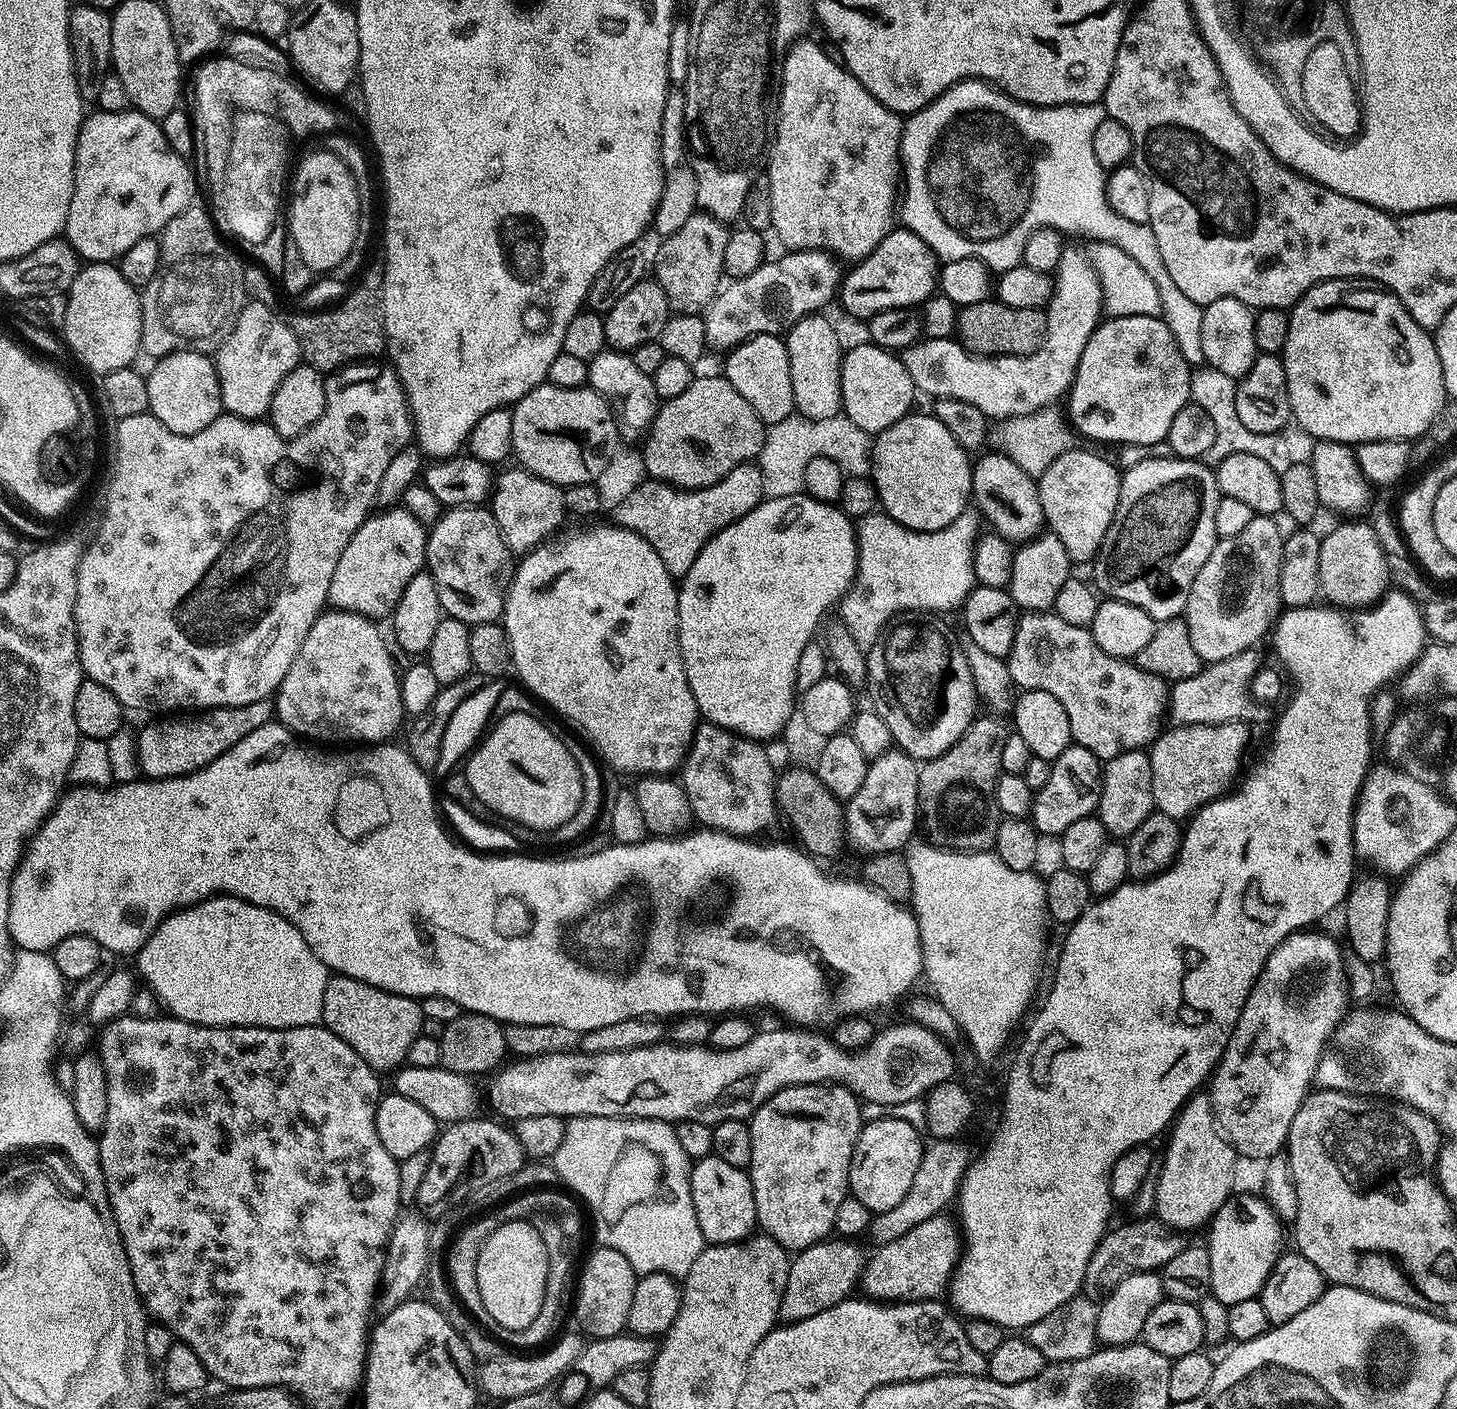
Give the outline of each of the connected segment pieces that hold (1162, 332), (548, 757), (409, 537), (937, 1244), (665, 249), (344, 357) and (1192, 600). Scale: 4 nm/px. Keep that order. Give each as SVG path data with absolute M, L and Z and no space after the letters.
M1136 315L1109 317L1101 321L1079 359L1078 370L1068 392L1070 410L1068 418L1088 438L1102 442L1150 446L1163 443L1175 414L1190 399L1191 365L1178 350L1170 328L1158 316Z
M526 711L506 714L505 716L500 717L499 720L496 721L494 730L490 730L490 734L485 736L484 739L473 748L471 756L468 757L466 763L463 765L462 775L468 780L468 785L473 790L474 794L478 799L481 799L490 810L496 811L502 818L513 819L514 822L521 823L523 826L528 826L536 831L549 833L558 826L570 822L570 818L574 818L574 814L582 802L582 794L584 793L582 790L582 774L580 773L580 761L575 760L575 758L570 755L570 750L566 750L564 736L560 734L555 736L555 734L552 733L538 717L532 715L533 713L531 711Z
M400 507L369 515L358 526L354 538L346 542L346 550L342 550L338 566L334 566L334 578L330 578L328 604L333 609L366 616L373 622L380 622L383 616L391 617L398 598L402 598L402 590L406 590L406 582L425 567L426 528L416 521L414 513Z
M944 1214L929 1218L921 1222L912 1230L907 1230L903 1236L888 1242L875 1249L872 1261L863 1265L859 1287L864 1287L863 1295L877 1302L899 1302L909 1304L915 1300L934 1300L941 1294L940 1291L947 1289L950 1279L962 1251L962 1238L957 1227L947 1220Z
M697 211L677 232L663 237L661 244L664 245L654 256L654 279L662 286L673 313L703 313L720 291L724 276L724 251L730 235L729 229L724 228L727 227L707 212Z
M379 263L368 264L363 278L368 288L354 289L341 304L336 304L325 312L312 312L309 316L296 316L288 320L290 330L294 330L294 338L298 338L300 343L303 363L312 365L322 373L331 374L357 362L371 361L368 360L371 356L376 356L379 352L381 355L385 351L382 296L377 291L384 286L384 269Z
M1253 515L1252 521L1241 532L1217 539L1210 558L1206 558L1206 566L1198 570L1182 618L1189 630L1190 643L1204 664L1222 662L1222 658L1234 658L1234 654L1242 654L1247 648L1256 648L1259 640L1273 631L1282 611L1280 571L1285 538L1276 522L1270 516Z

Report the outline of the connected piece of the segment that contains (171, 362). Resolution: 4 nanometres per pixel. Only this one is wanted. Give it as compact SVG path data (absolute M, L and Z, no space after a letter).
M171 352L155 361L152 373L147 373L148 411L158 417L162 426L174 434L198 434L210 422L222 415L220 383L216 365L203 352Z

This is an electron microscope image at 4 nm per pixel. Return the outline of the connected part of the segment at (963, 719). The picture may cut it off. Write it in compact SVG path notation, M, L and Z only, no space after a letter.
M910 612L897 615L887 631L877 640L875 646L867 649L866 652L868 658L866 688L872 691L872 700L876 703L872 703L874 710L881 716L883 722L886 722L886 726L889 727L889 734L894 741L895 747L899 751L905 752L906 755L912 757L917 762L933 760L941 756L946 750L950 750L950 746L954 746L954 742L958 742L958 738L962 738L962 734L971 726L974 717L977 715L976 706L978 708L978 699L976 697L974 682L971 678L970 666L967 665L966 654L960 648L958 636L955 636L940 620L943 619L939 615L929 614L927 612Z

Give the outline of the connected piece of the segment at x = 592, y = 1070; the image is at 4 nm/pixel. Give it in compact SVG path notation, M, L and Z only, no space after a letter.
M903 1022L904 1024L896 1024L893 1028L881 1027L873 1036L872 1041L864 1045L862 1048L850 1049L838 1046L831 1035L825 1034L820 1030L805 1030L800 1026L787 1026L788 1028L776 1028L773 1032L757 1031L756 1035L750 1038L750 1042L746 1042L742 1046L738 1046L732 1050L724 1050L715 1046L705 1046L704 1044L685 1044L683 1046L673 1042L653 1042L648 1043L643 1048L634 1048L622 1052L598 1052L590 1053L581 1050L573 1050L570 1052L555 1052L549 1056L534 1056L531 1058L520 1058L507 1068L501 1067L495 1073L496 1078L492 1082L490 1092L486 1094L486 1098L492 1102L492 1108L497 1112L497 1117L503 1118L508 1122L515 1122L522 1118L534 1118L538 1114L550 1114L561 1118L571 1118L574 1116L623 1116L625 1118L635 1118L638 1120L666 1120L669 1122L679 1122L689 1120L690 1122L702 1122L703 1124L715 1125L718 1122L726 1122L727 1120L748 1120L752 1113L759 1110L768 1099L774 1094L778 1094L784 1088L793 1088L799 1084L841 1084L843 1088L848 1088L861 1101L878 1104L898 1104L919 1101L921 1097L927 1094L932 1087L939 1083L951 1081L956 1076L956 1060L952 1057L949 1045L941 1036L936 1036L930 1030L926 1030L921 1024L911 1022Z

